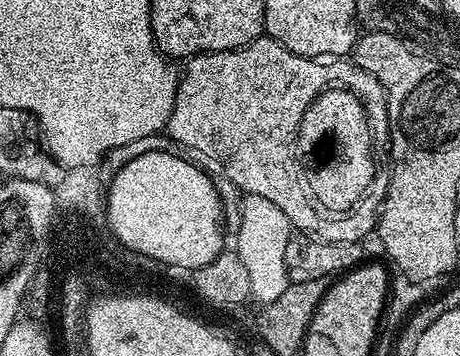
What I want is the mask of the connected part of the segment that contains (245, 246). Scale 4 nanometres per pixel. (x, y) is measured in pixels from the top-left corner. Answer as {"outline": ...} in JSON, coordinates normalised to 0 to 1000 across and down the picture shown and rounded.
{"outline":[[[539,545],[526,559],[528,590],[528,683],[515,691],[517,711],[528,719],[533,756],[541,761],[541,809],[546,837],[578,854],[602,843],[611,820],[628,801],[620,764],[620,685],[628,685],[628,663],[637,652],[633,621],[576,551]]]}

